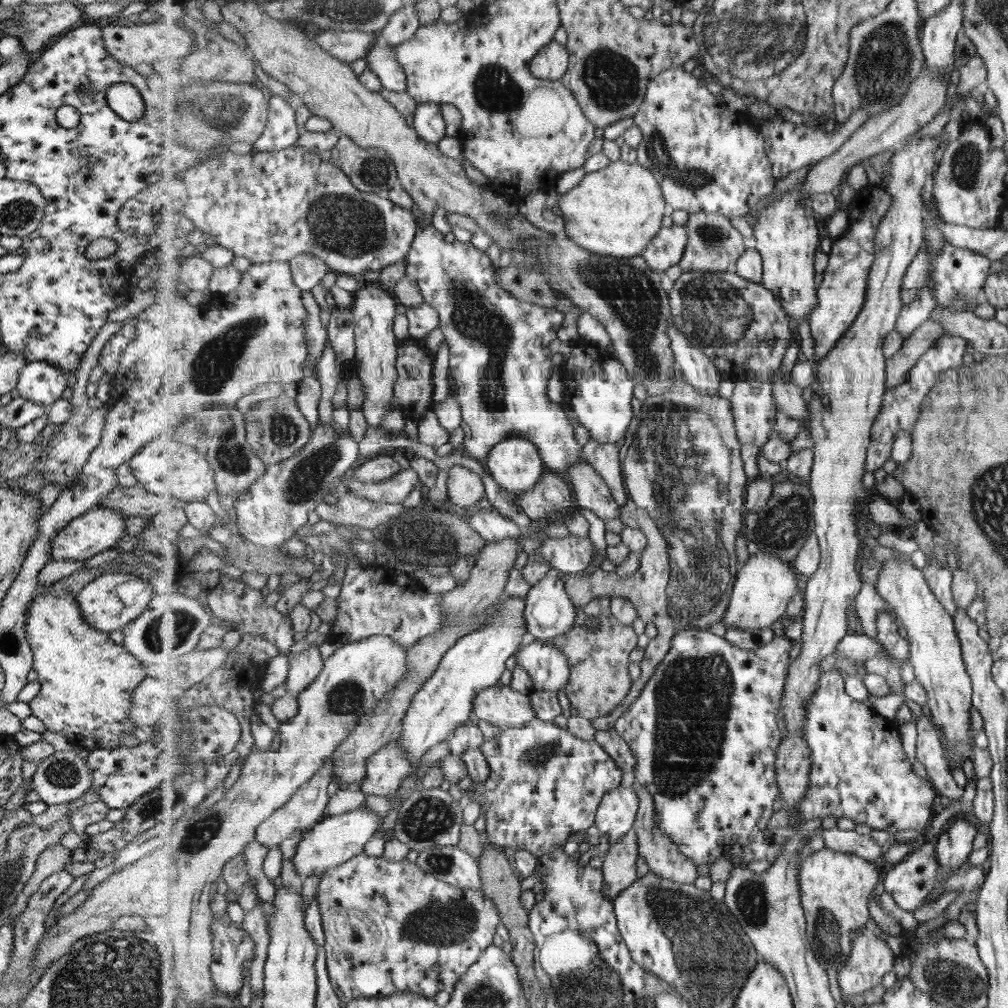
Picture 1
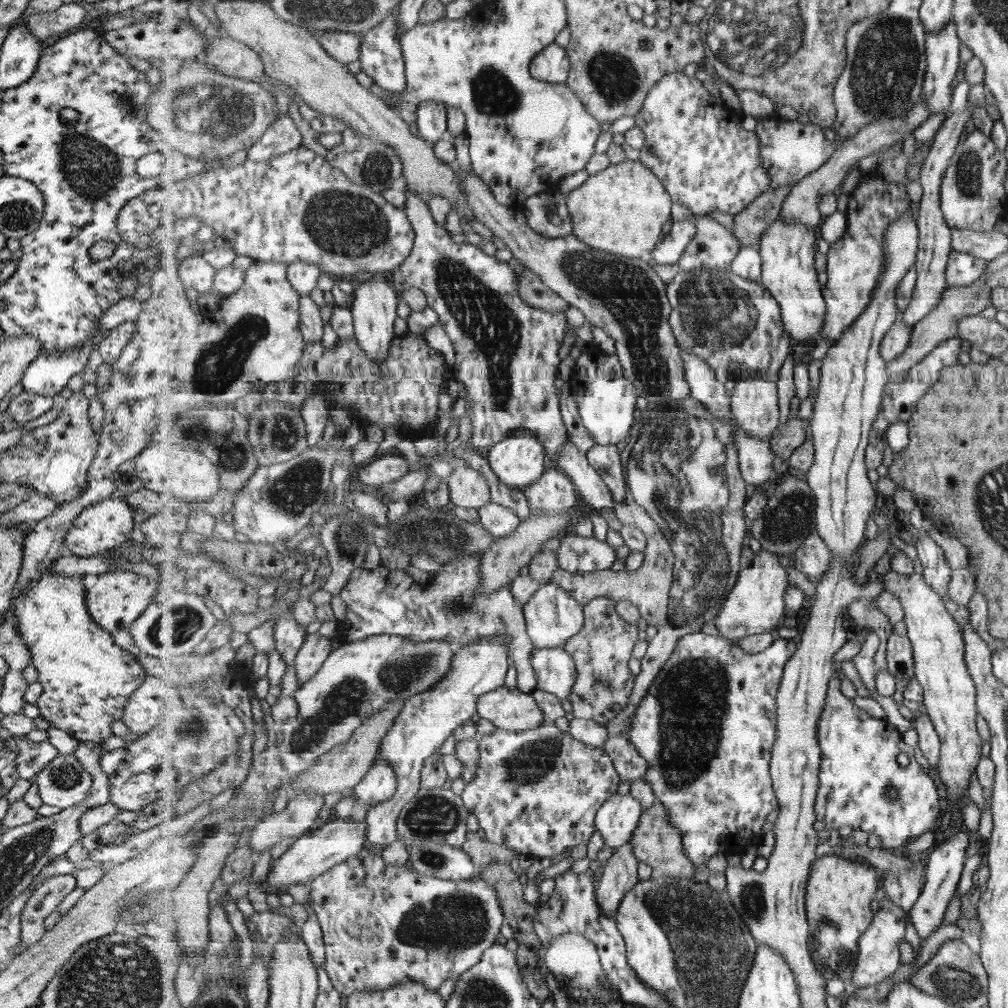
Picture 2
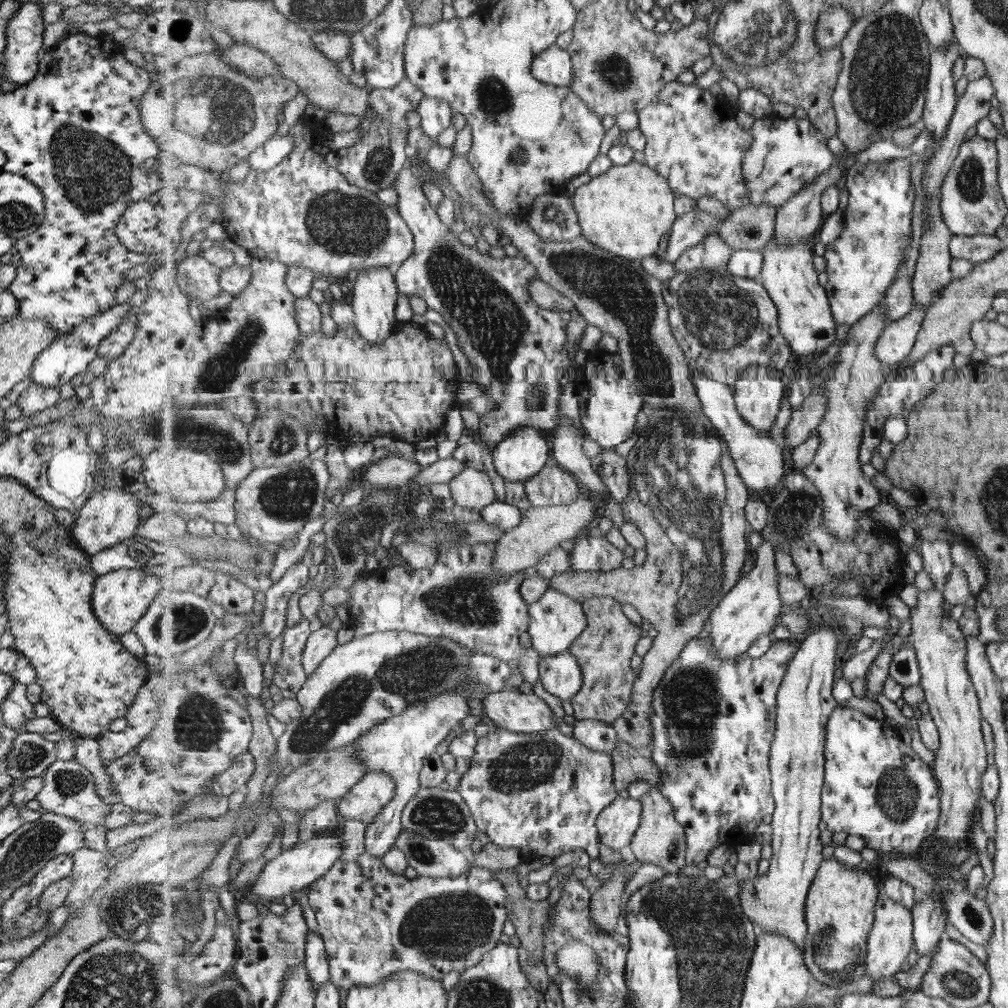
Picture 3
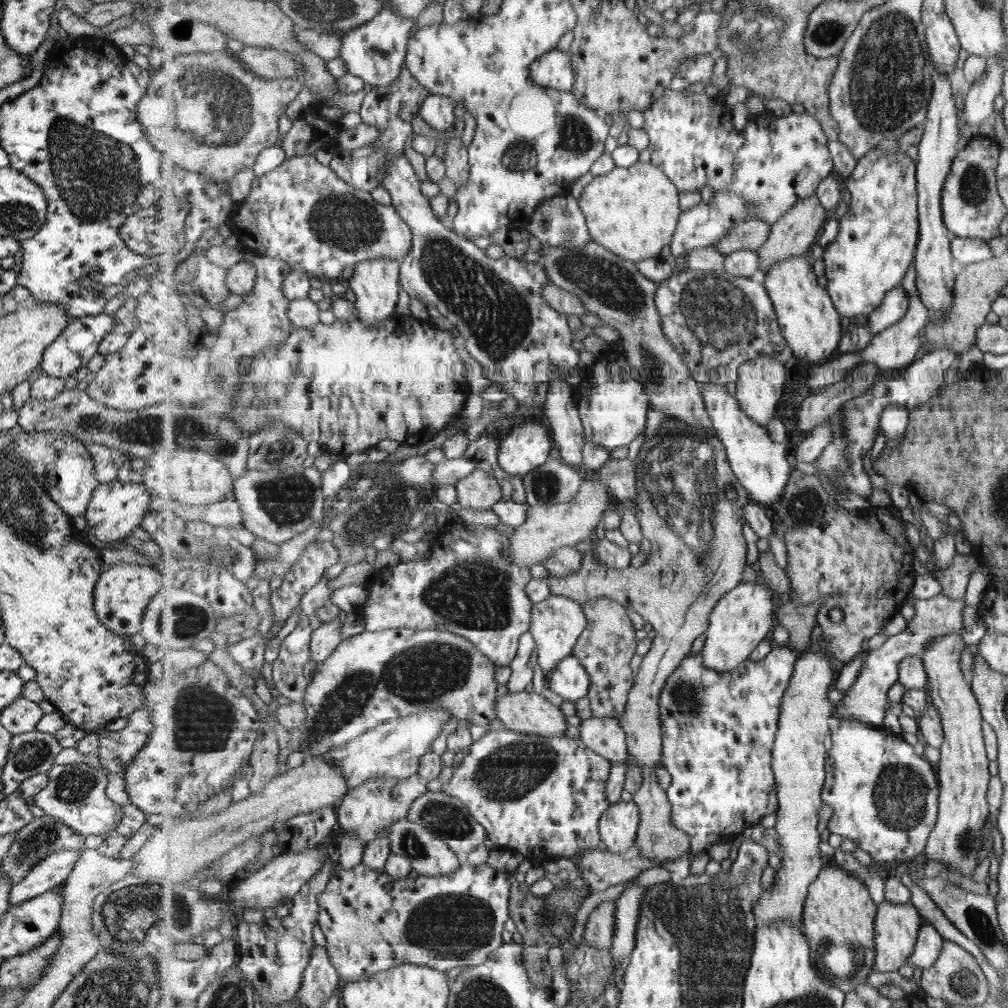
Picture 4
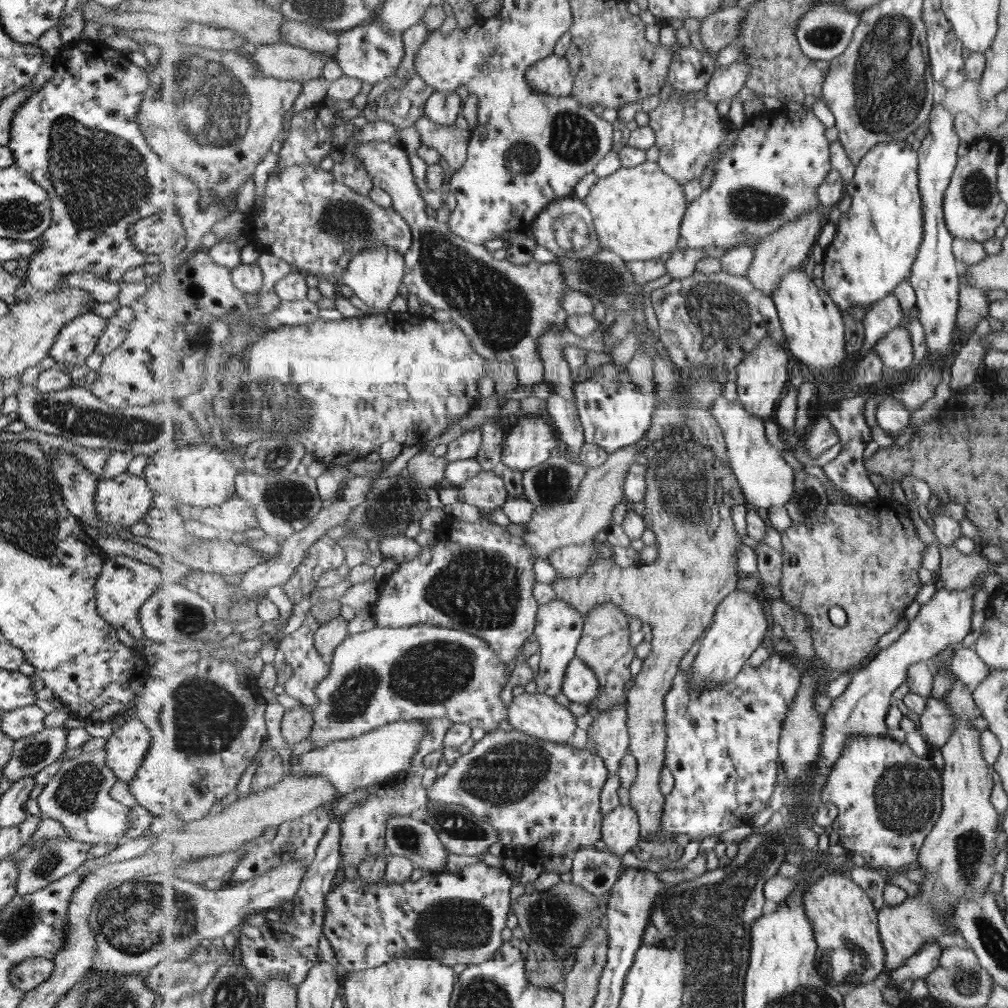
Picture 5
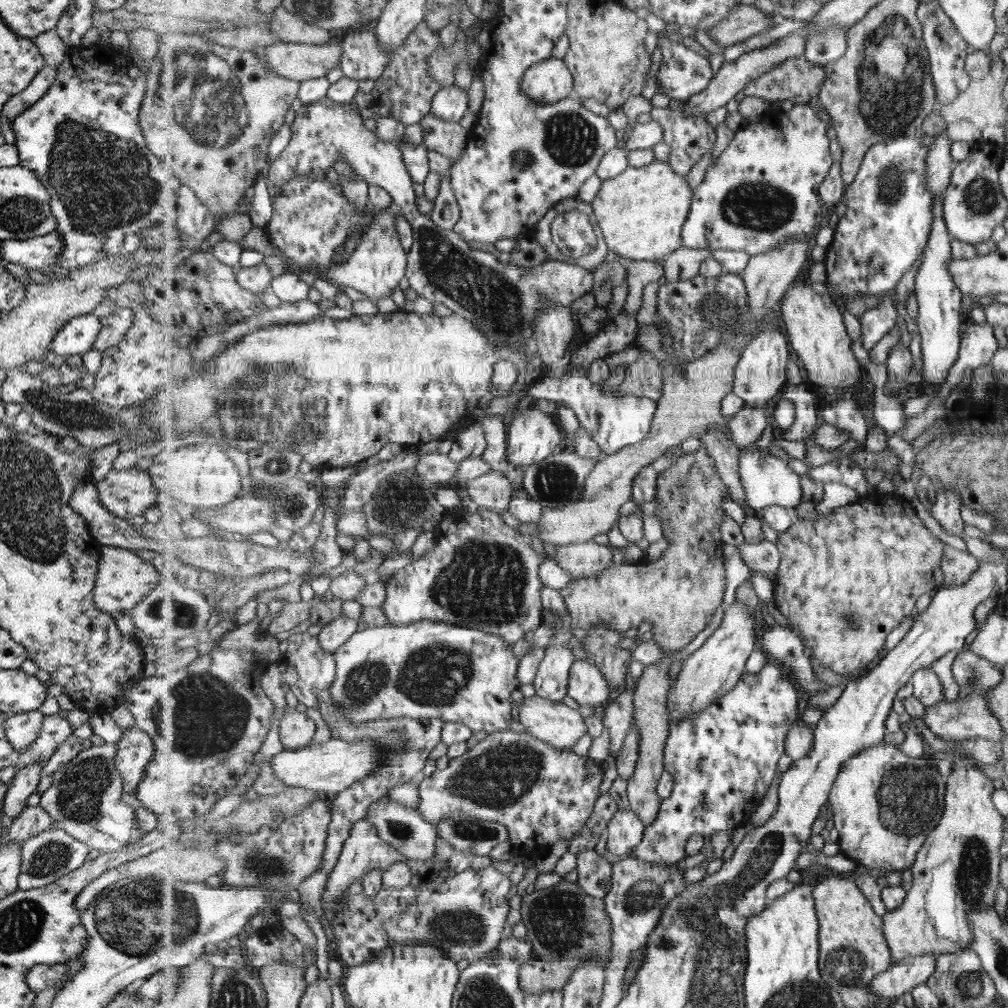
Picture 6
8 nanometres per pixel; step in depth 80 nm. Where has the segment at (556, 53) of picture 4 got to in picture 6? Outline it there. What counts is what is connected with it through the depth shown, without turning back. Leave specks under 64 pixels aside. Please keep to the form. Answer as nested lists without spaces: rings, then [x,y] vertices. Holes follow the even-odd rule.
[[[551,57],[527,69],[523,90],[538,103],[555,105],[575,94],[574,75],[564,59]]]

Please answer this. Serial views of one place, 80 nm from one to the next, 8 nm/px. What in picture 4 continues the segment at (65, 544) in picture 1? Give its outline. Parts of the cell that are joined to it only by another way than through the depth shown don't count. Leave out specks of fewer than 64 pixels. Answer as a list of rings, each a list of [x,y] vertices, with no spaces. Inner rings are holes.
[[[116,478],[107,483],[98,484],[82,514],[87,523],[87,532],[81,531],[81,533],[99,550],[108,542],[115,542],[122,538],[136,538],[138,524],[153,507],[152,495],[142,484],[121,482]]]

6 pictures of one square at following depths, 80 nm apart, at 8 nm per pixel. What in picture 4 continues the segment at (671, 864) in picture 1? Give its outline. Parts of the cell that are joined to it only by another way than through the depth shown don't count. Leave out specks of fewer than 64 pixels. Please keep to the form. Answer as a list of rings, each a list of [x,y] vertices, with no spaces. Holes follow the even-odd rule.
[[[674,415],[651,422],[651,430],[647,430],[647,438],[643,438],[639,446],[647,490],[644,488],[639,492],[636,508],[633,508],[644,538],[650,541],[647,562],[639,568],[609,568],[600,563],[596,554],[587,552],[583,570],[569,576],[548,578],[553,595],[574,598],[582,605],[605,597],[615,599],[627,610],[641,614],[656,633],[651,650],[643,657],[619,725],[626,731],[630,755],[644,773],[643,784],[633,796],[642,815],[635,845],[640,855],[658,862],[679,860],[691,846],[687,832],[671,822],[672,804],[655,774],[655,768],[663,762],[663,720],[659,700],[669,677],[689,654],[695,638],[701,633],[707,634],[710,614],[716,604],[739,586],[748,565],[749,548],[743,536],[743,524],[746,522],[745,507],[751,499],[735,474],[728,454],[717,454],[715,462],[715,445],[721,443],[718,437],[707,439],[703,430],[685,424]]]

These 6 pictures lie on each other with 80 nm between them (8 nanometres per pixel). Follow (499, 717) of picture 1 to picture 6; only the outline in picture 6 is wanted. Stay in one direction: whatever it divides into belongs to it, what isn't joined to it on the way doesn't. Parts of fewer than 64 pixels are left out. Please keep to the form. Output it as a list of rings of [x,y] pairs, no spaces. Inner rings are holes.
[[[538,695],[524,698],[519,720],[532,736],[557,750],[570,751],[575,742],[587,734],[587,724],[579,710]]]

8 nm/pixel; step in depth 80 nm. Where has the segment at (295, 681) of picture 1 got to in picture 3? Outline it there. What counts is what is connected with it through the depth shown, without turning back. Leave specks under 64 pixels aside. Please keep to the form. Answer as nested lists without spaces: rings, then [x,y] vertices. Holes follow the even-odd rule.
[[[325,625],[313,631],[303,651],[302,661],[307,676],[310,677],[338,646],[337,630]]]

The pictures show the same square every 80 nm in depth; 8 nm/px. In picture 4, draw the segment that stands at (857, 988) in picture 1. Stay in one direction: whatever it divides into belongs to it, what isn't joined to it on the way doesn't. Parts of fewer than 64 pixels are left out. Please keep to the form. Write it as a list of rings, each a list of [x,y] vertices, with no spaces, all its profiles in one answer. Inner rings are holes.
[[[885,900],[878,904],[875,923],[875,942],[877,942],[875,972],[895,972],[907,963],[907,958],[914,953],[924,920],[919,914],[919,910],[911,903],[895,904]]]

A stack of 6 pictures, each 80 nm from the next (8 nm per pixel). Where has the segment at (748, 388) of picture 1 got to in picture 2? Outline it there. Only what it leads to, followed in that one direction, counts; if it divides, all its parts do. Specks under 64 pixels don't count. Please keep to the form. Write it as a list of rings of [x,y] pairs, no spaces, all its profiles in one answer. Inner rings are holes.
[[[769,379],[737,382],[730,407],[738,427],[753,438],[768,440],[781,424],[777,384]]]

